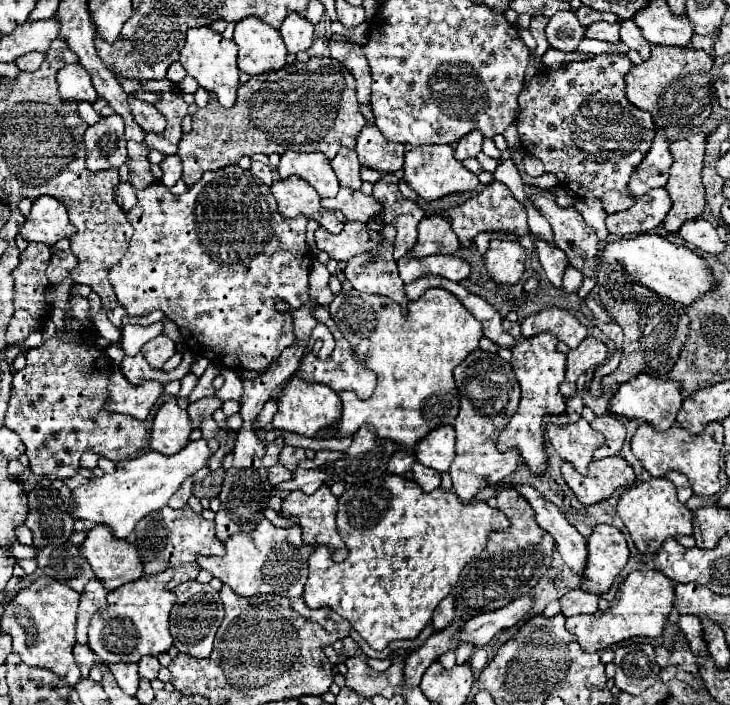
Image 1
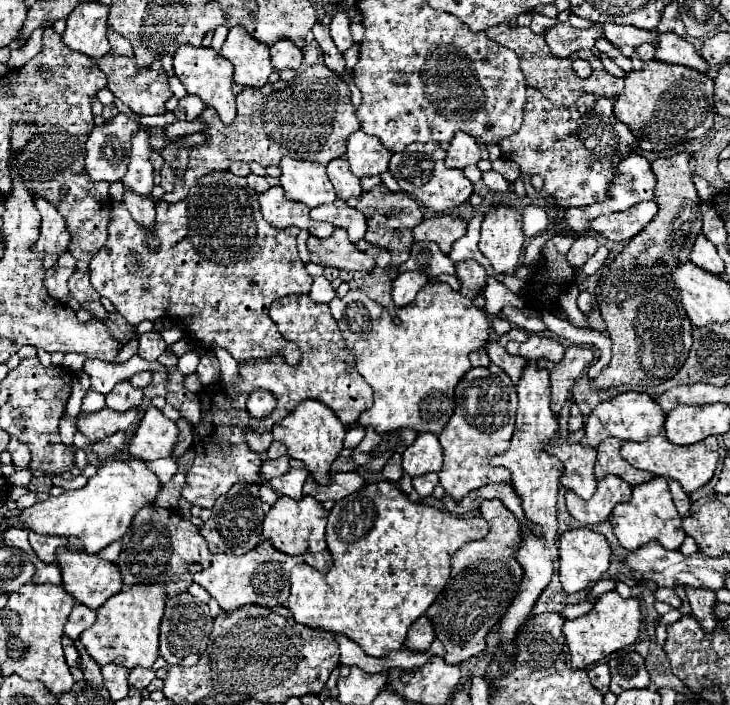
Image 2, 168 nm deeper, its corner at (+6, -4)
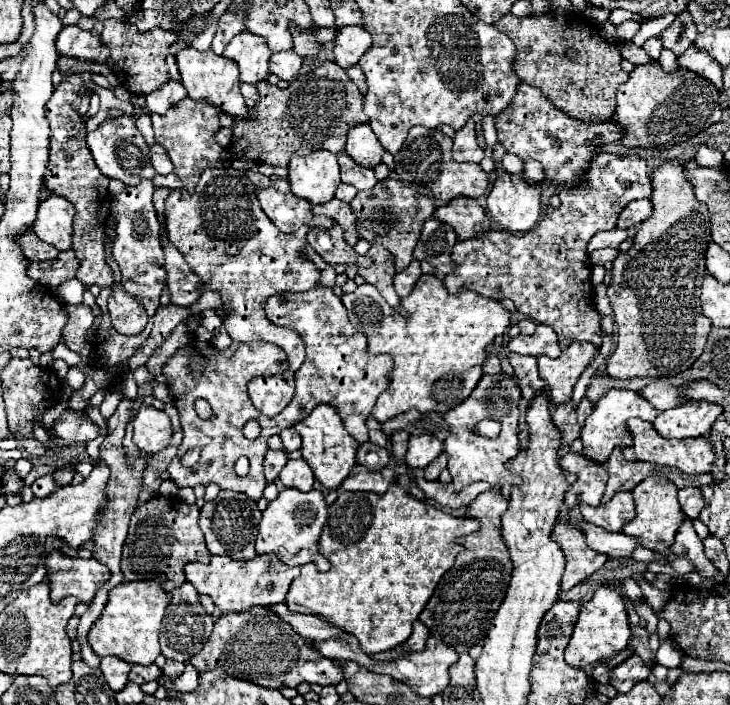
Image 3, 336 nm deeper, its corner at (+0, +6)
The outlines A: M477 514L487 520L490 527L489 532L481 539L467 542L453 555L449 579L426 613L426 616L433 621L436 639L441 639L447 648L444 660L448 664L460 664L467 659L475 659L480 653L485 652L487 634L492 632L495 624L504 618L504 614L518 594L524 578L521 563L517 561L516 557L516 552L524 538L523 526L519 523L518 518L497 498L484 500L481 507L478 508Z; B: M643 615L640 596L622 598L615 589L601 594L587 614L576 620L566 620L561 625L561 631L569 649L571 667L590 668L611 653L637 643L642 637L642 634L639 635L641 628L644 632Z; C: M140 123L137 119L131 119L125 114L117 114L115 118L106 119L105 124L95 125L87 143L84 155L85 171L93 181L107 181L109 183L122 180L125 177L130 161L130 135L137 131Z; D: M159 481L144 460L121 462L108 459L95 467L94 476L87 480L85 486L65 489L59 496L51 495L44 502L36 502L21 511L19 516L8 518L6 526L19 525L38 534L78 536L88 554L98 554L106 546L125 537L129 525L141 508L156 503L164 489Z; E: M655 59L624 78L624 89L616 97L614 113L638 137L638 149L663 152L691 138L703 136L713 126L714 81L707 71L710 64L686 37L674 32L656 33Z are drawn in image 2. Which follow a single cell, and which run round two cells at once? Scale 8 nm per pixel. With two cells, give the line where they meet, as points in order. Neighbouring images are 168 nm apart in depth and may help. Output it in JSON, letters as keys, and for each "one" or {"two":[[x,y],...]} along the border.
{"A":"one","B":"one","C":"one","D":"one","E":{"two":[[655,59],[660,59],[667,63],[688,65],[706,73]]}}

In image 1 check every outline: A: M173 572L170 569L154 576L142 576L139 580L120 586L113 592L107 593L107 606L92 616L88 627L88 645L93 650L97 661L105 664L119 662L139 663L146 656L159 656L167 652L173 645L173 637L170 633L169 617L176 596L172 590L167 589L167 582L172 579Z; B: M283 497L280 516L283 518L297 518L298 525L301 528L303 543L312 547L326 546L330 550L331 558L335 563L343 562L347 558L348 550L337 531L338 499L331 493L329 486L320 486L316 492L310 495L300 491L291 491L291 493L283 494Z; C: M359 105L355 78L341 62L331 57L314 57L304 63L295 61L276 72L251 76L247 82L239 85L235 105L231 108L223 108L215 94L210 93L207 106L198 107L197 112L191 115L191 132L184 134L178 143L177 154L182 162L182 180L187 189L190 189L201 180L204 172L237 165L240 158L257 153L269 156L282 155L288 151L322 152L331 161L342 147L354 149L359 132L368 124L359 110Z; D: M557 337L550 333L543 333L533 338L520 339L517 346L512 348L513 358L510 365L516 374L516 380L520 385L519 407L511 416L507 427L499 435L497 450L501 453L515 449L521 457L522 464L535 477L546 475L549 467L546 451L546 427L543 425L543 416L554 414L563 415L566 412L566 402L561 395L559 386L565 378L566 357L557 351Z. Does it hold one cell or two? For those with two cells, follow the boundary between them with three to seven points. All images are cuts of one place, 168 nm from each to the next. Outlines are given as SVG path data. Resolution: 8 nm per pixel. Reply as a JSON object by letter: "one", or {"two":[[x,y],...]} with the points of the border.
{"A":"one","B":"one","C":"one","D":"one"}

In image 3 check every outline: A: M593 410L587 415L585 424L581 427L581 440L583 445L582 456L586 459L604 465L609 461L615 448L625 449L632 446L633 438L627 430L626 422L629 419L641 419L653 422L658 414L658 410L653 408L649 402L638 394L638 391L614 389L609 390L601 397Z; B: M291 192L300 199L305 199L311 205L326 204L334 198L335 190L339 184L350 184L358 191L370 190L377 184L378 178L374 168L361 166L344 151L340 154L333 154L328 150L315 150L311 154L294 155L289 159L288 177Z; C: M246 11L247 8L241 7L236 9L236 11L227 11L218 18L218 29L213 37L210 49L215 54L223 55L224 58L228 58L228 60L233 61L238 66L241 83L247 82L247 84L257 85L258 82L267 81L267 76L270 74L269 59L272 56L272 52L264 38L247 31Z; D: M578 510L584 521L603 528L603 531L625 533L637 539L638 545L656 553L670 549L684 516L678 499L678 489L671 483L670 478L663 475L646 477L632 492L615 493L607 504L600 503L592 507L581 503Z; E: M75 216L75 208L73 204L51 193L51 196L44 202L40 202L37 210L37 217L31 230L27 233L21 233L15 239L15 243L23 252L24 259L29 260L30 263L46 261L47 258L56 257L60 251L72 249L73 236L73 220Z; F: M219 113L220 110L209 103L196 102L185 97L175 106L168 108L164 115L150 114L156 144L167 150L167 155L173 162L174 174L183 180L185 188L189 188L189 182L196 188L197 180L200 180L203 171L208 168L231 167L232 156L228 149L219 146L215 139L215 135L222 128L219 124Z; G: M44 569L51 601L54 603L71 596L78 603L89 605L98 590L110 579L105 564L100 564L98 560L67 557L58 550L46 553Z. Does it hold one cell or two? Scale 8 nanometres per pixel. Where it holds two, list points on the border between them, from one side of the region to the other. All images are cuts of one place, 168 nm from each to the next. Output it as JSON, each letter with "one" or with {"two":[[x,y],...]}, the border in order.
{"A":"one","B":{"two":[[336,154],[339,168],[341,182]]},"C":{"two":[[246,30],[237,33],[224,46],[222,54]]},"D":{"two":[[632,492],[635,514],[621,529],[622,531]]},"E":{"two":[[30,230],[41,240],[49,243],[59,251]]},"F":"one","G":"one"}

